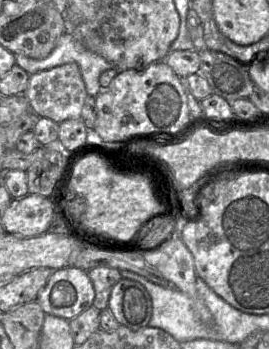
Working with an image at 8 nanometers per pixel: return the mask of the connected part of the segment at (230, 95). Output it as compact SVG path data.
M208 49L198 52L199 74L208 82L212 94L224 98L229 104L237 99L248 98L253 90L253 82L245 69L233 57Z

